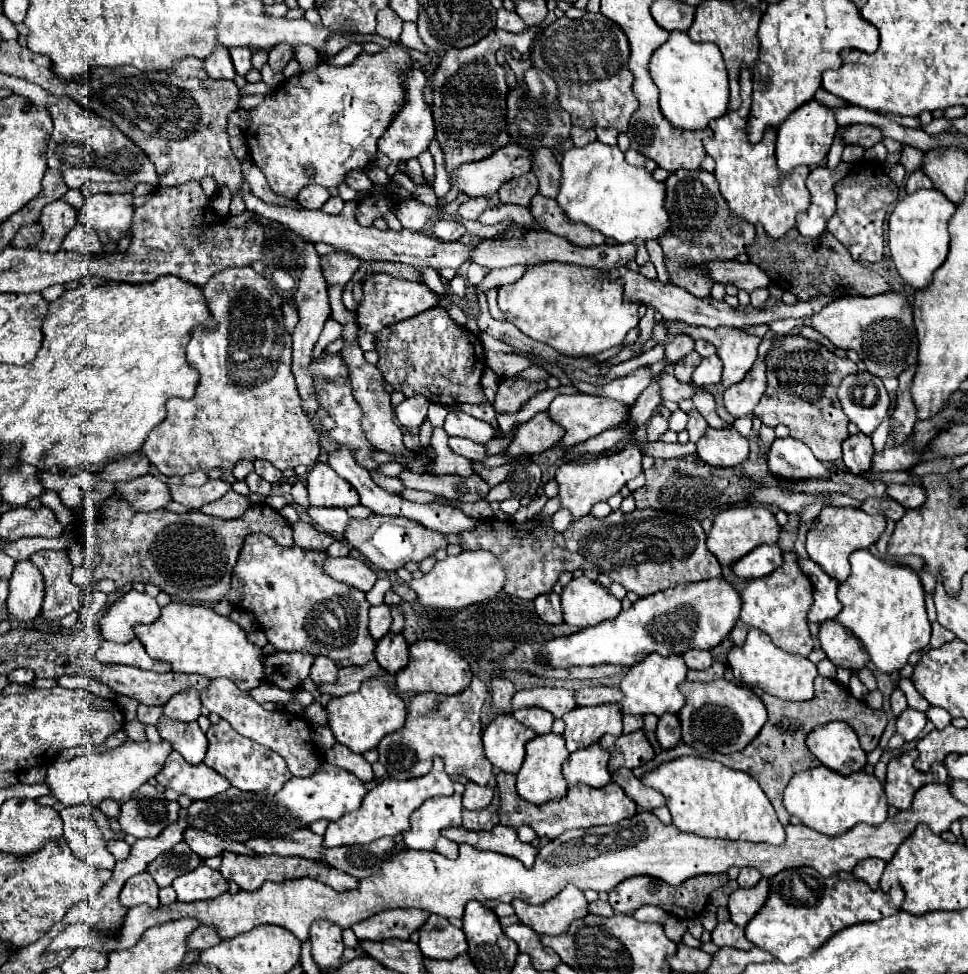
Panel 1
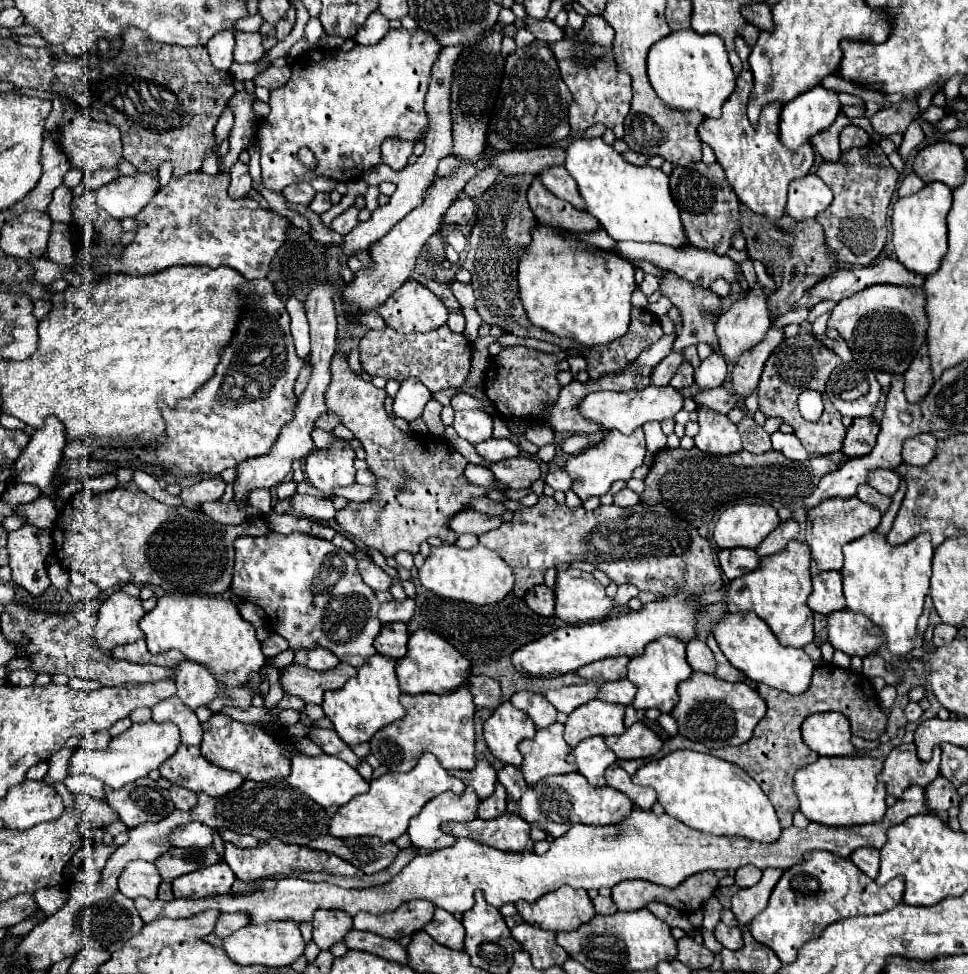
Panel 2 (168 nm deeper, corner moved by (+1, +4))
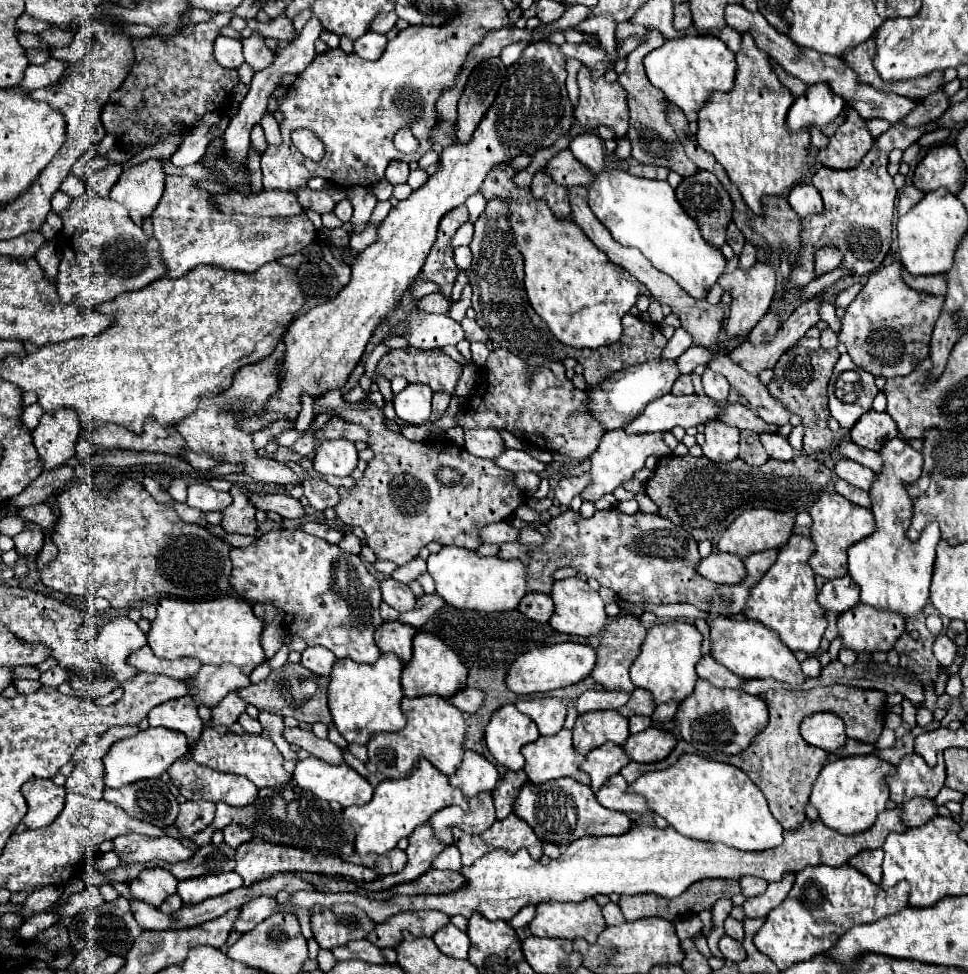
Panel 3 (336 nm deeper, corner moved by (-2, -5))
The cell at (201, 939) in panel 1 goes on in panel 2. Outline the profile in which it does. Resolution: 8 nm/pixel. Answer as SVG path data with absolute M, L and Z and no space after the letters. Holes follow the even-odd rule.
M236 912L236 914L222 914L218 918L218 924L216 924L216 936L220 938L228 938L232 932L240 930L242 926L246 926L250 922L250 916L246 912Z

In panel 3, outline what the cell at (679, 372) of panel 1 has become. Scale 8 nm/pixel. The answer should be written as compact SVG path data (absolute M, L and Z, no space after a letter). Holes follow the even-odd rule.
M681 375L681 377L675 381L671 393L675 393L675 395L691 395L691 393L693 393L691 375Z

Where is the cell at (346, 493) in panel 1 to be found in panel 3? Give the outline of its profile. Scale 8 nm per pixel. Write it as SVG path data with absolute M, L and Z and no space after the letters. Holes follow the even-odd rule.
M323 441L313 459L313 469L321 475L337 475L347 477L357 467L357 449L351 441Z

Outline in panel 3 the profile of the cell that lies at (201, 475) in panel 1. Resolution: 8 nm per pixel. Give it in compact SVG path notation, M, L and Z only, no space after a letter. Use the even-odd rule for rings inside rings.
M174 478L168 487L168 493L174 501L185 503L187 500L187 484L180 478Z

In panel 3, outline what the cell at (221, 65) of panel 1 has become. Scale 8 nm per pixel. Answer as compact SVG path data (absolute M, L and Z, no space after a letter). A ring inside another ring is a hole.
M219 35L215 39L215 59L219 65L229 69L239 69L243 65L243 53L241 53L241 41Z

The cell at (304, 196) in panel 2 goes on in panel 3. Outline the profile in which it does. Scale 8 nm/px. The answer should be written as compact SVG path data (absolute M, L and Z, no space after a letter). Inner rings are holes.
M231 191L229 195L217 195L219 209L223 211L235 211L235 213L247 213L247 215L299 215L303 213L303 207L299 205L295 193L287 191L261 191L259 195L241 195L237 191Z

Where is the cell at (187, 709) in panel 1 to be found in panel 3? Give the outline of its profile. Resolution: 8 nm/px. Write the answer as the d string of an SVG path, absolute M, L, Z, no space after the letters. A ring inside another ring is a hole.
M203 665L195 677L189 679L191 697L205 707L215 707L231 689L249 685L249 677L243 675L235 665Z

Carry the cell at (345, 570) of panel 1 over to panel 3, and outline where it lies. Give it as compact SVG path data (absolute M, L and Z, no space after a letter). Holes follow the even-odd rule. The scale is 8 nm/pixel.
M389 577L389 579L383 579L379 587L381 587L383 601L387 605L391 605L393 609L397 609L399 613L409 611L409 609L415 607L415 595L411 593L409 585L403 585L403 583Z

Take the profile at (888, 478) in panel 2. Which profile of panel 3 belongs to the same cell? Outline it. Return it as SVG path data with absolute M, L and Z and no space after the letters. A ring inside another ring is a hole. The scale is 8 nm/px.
M841 459L837 465L835 465L835 471L839 475L839 479L851 483L853 487L859 487L863 491L869 491L873 481L875 481L875 473L855 461L849 461L849 459Z

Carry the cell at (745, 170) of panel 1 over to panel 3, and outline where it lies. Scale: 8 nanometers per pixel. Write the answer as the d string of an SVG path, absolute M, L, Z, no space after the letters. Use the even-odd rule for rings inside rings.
M749 33L743 35L741 49L735 55L737 61L737 77L735 77L735 87L729 93L713 93L705 107L699 111L699 131L697 131L697 143L709 151L727 171L729 179L737 185L737 189L743 195L743 201L747 207L753 209L753 213L763 213L763 199L773 197L773 195L783 195L787 193L793 185L797 185L807 171L807 155L809 155L809 131L799 131L799 133L789 133L787 131L787 111L793 103L793 97L789 89L785 89L777 75L773 73L769 65L769 57L761 51L755 49L755 41L751 39Z

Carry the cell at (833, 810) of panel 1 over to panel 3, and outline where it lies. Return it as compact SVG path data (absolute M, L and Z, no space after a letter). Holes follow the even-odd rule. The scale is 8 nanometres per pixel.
M853 755L853 757L839 757L833 763L827 763L819 777L815 779L809 795L809 803L817 809L819 819L843 833L843 835L855 835L865 829L869 829L877 815L885 811L885 803L889 799L889 787L885 777L895 773L895 767L881 761L875 755Z

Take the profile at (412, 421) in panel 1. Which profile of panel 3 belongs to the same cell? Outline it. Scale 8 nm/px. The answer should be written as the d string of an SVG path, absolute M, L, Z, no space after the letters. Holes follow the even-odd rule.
M423 383L407 385L393 399L393 407L395 407L397 417L411 423L411 425L425 423L431 415L431 397L433 397L433 391L427 385L423 385Z

